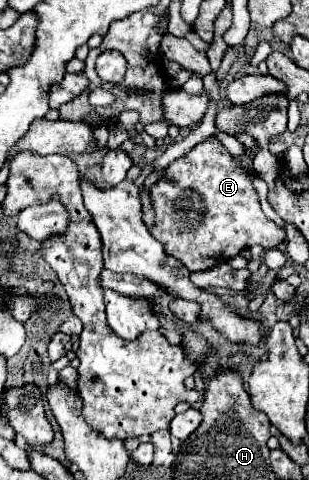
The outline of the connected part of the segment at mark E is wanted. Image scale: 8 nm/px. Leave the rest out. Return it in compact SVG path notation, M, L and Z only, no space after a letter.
M215 135L195 145L187 155L175 159L167 167L163 179L151 189L151 205L155 209L155 227L151 229L151 235L157 237L165 251L175 255L175 259L179 259L189 271L205 271L213 265L227 263L251 245L273 249L285 241L285 229L267 219L259 205L259 197L253 187L253 175L235 163L233 155Z

